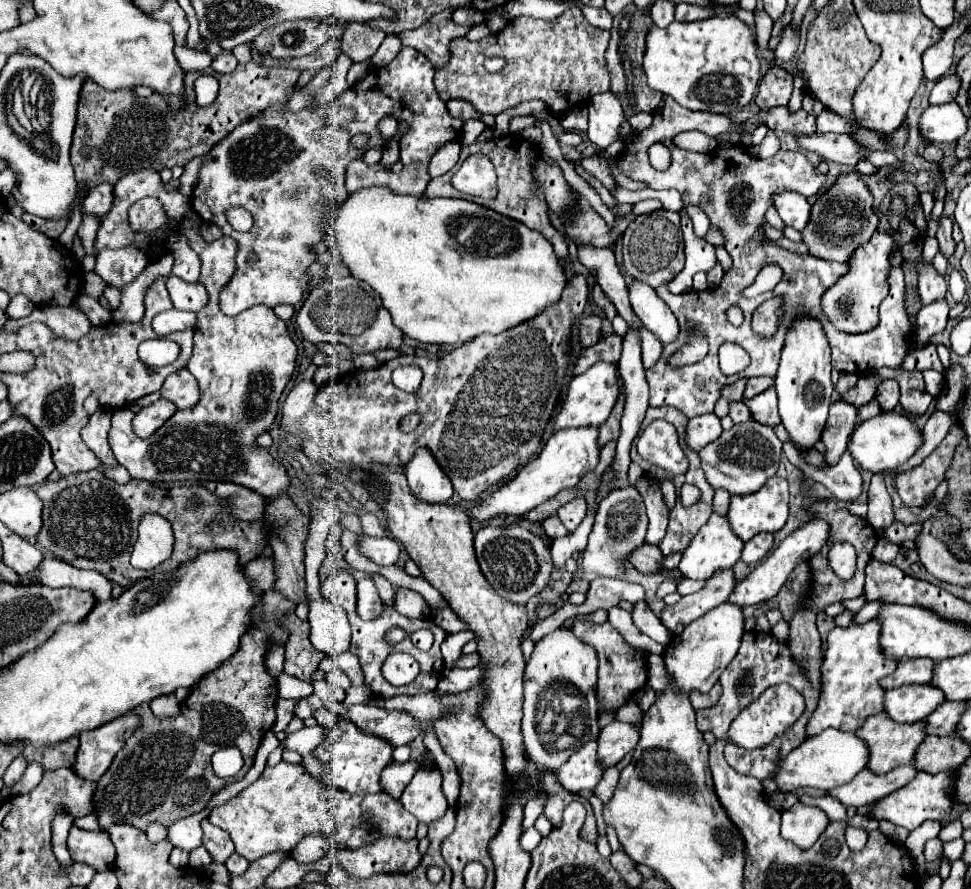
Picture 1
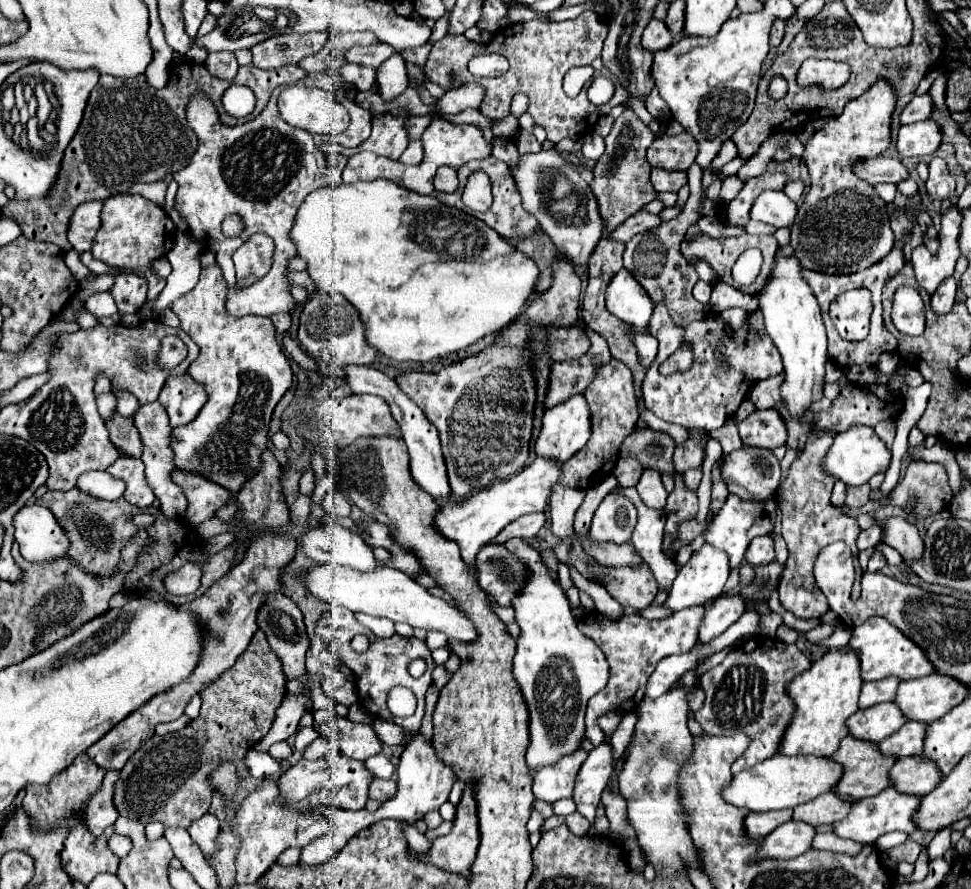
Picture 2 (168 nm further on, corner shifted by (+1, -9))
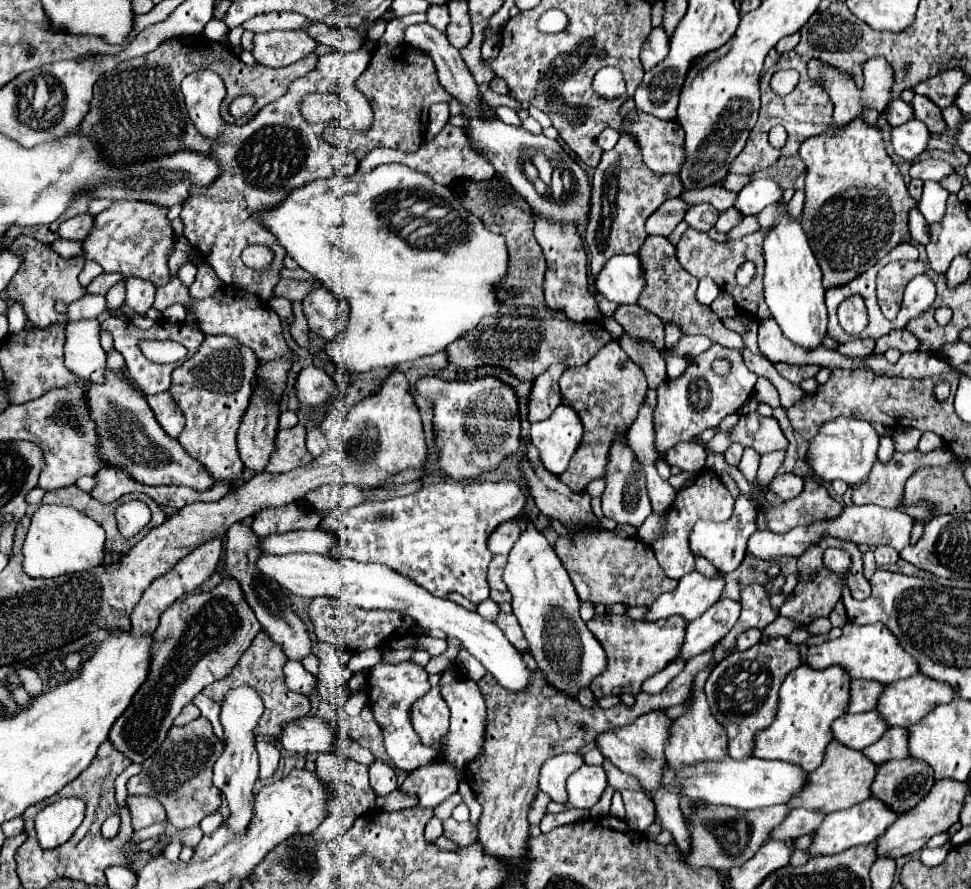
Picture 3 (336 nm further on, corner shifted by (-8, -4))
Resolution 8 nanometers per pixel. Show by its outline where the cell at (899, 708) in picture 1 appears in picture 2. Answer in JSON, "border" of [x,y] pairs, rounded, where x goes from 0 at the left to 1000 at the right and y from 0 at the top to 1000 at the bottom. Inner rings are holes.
{"border":[[[904,791],[896,798],[880,802],[871,816],[875,820],[875,827],[894,834],[894,836],[906,836],[908,831],[917,829],[917,825],[925,822],[933,813],[929,800],[921,791]]]}

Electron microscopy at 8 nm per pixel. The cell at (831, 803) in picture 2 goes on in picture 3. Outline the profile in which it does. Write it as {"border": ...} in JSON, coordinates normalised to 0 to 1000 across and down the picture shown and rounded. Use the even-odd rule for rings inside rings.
{"border":[[[819,909],[813,913],[811,922],[806,922],[806,927],[802,927],[794,936],[794,943],[808,945],[808,943],[823,943],[827,938],[835,938],[835,936],[839,936],[839,931],[843,931],[848,920],[850,920],[850,916],[843,911]]]}

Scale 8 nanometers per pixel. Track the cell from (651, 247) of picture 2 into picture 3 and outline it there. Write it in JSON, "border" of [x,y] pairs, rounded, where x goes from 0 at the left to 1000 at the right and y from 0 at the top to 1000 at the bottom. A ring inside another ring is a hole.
{"border":[[[666,265],[662,279],[658,281],[658,290],[664,301],[664,315],[666,315],[666,324],[662,326],[662,337],[658,337],[658,344],[677,353],[683,362],[695,360],[695,364],[699,364],[703,373],[732,378],[736,385],[749,391],[759,391],[759,394],[765,391],[765,380],[759,373],[749,371],[743,364],[740,355],[732,349],[732,344],[726,344],[716,335],[720,315],[699,297],[695,274],[691,274],[685,265]]]}

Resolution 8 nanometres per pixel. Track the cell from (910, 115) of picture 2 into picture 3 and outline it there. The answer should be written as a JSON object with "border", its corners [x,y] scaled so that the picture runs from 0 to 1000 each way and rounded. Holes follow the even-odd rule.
{"border":[[[920,112],[913,121],[913,133],[916,133],[916,139],[918,142],[928,142],[936,135],[942,133],[940,128],[940,121],[936,115],[930,115],[930,112]]]}

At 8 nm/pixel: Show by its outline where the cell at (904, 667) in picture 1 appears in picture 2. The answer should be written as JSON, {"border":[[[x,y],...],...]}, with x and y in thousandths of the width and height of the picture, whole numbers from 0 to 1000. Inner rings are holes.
{"border":[[[923,762],[888,768],[884,795],[886,798],[894,798],[894,795],[910,791],[910,789],[921,789],[921,777],[923,777],[925,768],[927,768],[927,764],[923,764]]]}

